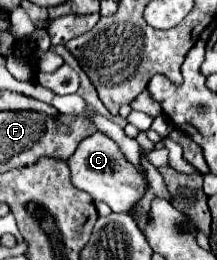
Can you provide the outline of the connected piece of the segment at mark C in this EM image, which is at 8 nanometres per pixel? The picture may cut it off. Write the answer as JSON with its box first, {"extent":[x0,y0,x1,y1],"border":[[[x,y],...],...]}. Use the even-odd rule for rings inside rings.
{"extent":[67,131,145,213],"border":[[[99,131],[89,135],[87,139],[83,139],[79,143],[77,151],[71,155],[71,159],[67,159],[67,165],[69,165],[69,171],[71,171],[73,185],[81,191],[87,191],[93,197],[95,203],[97,201],[107,203],[115,213],[129,211],[133,207],[133,203],[137,203],[145,193],[143,177],[125,159],[119,145]]]}

